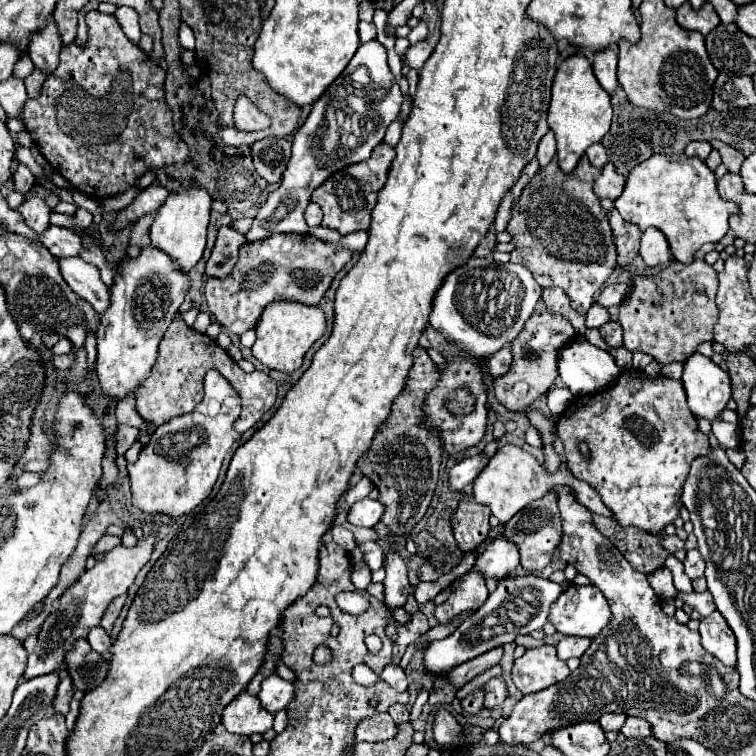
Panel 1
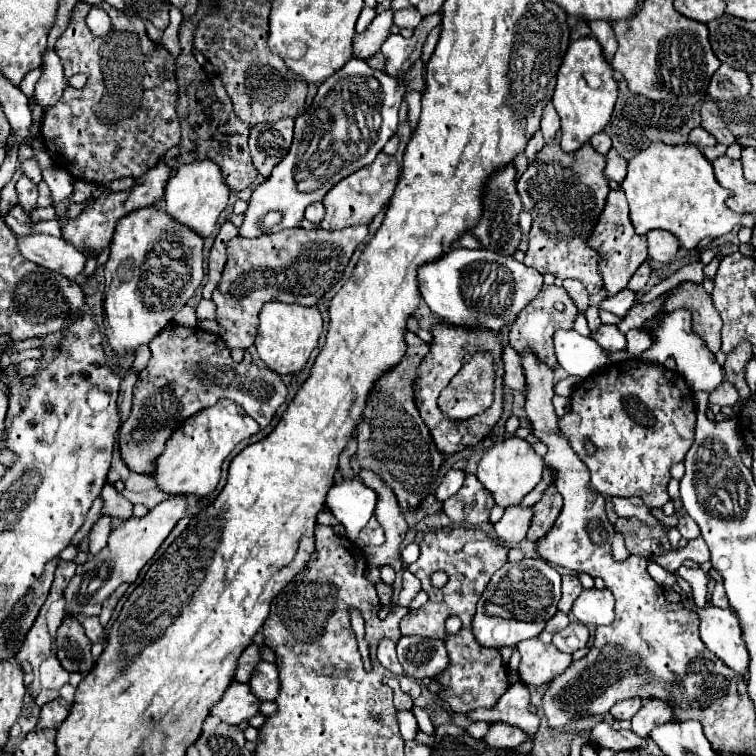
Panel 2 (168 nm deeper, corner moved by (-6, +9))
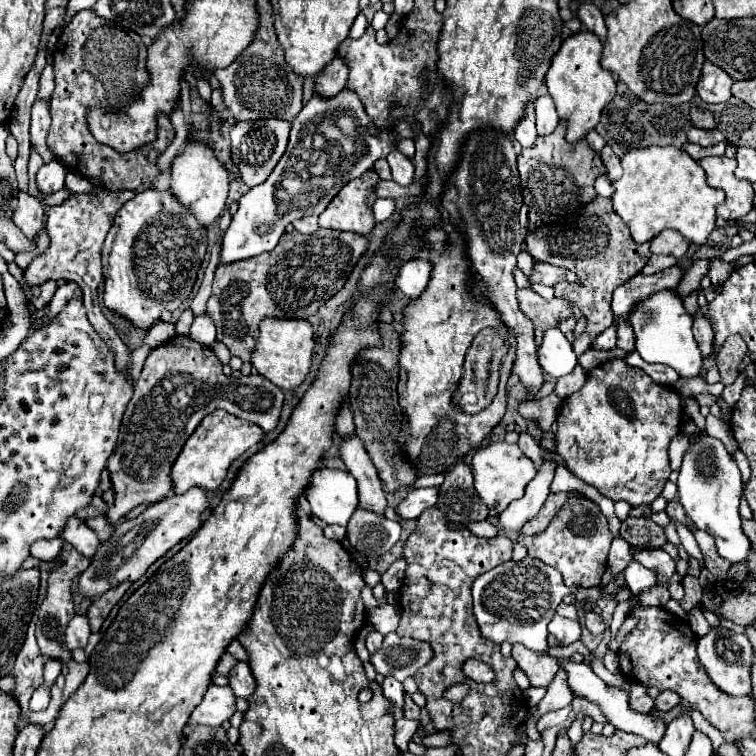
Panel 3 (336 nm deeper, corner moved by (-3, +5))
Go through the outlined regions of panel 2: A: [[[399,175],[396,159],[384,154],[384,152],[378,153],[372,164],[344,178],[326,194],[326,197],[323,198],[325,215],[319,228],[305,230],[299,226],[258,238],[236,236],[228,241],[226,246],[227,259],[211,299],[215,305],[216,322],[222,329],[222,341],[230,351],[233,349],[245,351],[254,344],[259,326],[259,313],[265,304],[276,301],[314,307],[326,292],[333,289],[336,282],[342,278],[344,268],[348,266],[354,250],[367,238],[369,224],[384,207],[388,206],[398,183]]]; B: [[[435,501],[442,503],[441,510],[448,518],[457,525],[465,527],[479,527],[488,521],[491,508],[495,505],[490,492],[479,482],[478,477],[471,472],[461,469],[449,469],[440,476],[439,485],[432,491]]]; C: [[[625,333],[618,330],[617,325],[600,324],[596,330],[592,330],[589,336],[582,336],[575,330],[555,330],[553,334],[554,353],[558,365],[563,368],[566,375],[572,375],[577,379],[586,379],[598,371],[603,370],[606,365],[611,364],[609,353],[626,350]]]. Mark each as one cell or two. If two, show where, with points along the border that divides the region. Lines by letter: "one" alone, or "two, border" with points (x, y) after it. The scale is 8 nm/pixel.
A: two, border (368, 225), (347, 225), (340, 229), (319, 228)
B: two, border (465, 472), (464, 479), (459, 488), (442, 503)
C: two, border (588, 337), (591, 337), (608, 353)

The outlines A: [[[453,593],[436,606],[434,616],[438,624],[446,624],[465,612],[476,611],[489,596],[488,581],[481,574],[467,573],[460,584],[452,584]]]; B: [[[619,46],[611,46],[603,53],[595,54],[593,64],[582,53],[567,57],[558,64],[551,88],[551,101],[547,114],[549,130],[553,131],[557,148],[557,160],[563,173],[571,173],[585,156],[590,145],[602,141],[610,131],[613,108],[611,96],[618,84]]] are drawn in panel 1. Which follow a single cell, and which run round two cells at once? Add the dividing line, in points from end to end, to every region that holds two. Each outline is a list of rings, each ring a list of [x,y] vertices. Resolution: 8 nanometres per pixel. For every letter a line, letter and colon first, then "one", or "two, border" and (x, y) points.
A: one
B: two, border (593, 64), (592, 72), (595, 78), (611, 95)

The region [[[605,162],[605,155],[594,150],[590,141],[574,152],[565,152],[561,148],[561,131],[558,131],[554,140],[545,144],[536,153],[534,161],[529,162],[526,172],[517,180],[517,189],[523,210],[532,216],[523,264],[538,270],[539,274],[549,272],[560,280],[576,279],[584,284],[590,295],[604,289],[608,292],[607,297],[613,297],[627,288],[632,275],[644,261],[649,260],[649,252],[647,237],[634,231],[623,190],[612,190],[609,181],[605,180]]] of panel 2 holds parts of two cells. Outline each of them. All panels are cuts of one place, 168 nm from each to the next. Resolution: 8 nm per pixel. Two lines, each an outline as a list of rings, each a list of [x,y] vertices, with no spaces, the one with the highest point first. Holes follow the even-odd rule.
[[[558,131],[554,137],[554,140],[549,142],[549,144],[545,144],[545,146],[542,147],[542,150],[539,150],[538,153],[536,153],[534,161],[529,162],[528,168],[526,168],[526,172],[520,176],[520,180],[517,180],[518,195],[520,195],[521,202],[523,204],[523,210],[532,216],[531,230],[526,235],[526,239],[528,241],[528,251],[525,252],[526,255],[523,259],[523,264],[538,270],[539,274],[544,275],[549,272],[560,280],[576,279],[584,284],[590,295],[596,294],[603,289],[602,278],[599,274],[598,267],[599,254],[597,254],[596,251],[591,250],[590,247],[586,245],[586,241],[588,236],[590,236],[591,230],[594,230],[595,222],[597,222],[598,215],[602,213],[603,207],[606,203],[606,198],[611,190],[609,187],[609,181],[605,180],[603,173],[605,162],[605,155],[599,154],[597,150],[594,150],[594,147],[591,146],[590,141],[586,142],[586,144],[582,145],[581,148],[578,148],[578,150],[575,150],[574,152],[565,152],[561,148],[561,131]]]
[[[622,189],[610,190],[602,213],[598,215],[594,230],[591,230],[586,245],[599,254],[598,267],[603,289],[607,297],[613,297],[627,288],[628,281],[644,261],[649,260],[648,243],[645,235],[636,234],[629,218],[629,206]]]

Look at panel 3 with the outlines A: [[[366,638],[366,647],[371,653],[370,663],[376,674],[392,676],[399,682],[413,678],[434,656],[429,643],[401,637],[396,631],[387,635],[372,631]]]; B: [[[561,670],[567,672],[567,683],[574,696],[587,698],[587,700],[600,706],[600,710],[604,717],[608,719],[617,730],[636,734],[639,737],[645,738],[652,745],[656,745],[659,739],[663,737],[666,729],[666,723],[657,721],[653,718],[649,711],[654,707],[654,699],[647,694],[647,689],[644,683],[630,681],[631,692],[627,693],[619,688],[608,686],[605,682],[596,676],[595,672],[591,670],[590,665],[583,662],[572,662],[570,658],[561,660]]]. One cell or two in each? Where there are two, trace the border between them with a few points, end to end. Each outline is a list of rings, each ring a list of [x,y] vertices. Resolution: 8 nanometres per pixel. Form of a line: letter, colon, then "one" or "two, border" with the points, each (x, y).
A: two, border (384, 635), (379, 648), (371, 655)
B: two, border (628, 693), (629, 707), (639, 713), (648, 713)

